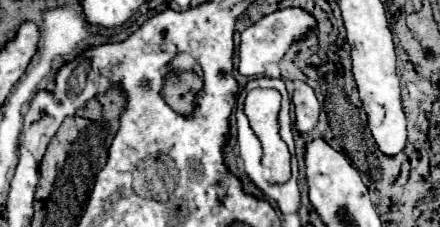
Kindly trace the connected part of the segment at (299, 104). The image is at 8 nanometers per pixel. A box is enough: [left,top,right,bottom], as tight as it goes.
[292,82,320,132]

